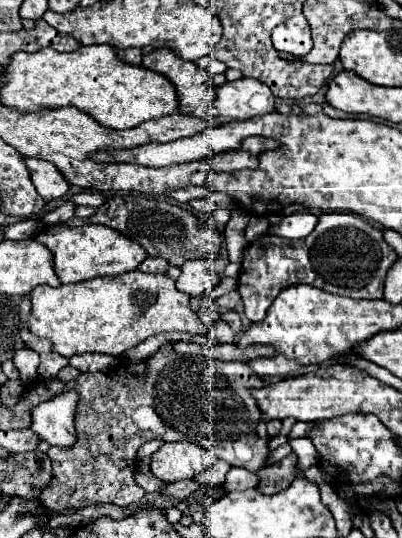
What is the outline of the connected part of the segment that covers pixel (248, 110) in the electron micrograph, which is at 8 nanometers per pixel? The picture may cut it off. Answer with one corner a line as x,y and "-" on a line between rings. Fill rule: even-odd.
239,78
217,88
215,108
225,120
247,120
257,114
275,112
275,96
263,82

